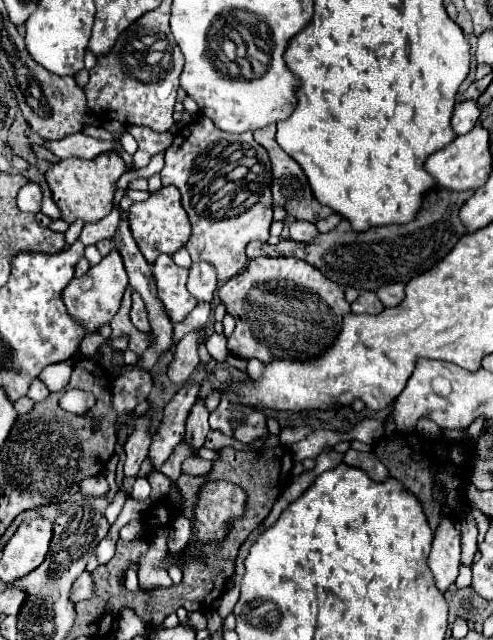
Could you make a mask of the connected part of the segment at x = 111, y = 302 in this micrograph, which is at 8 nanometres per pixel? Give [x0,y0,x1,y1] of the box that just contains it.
[61,249,129,335]

